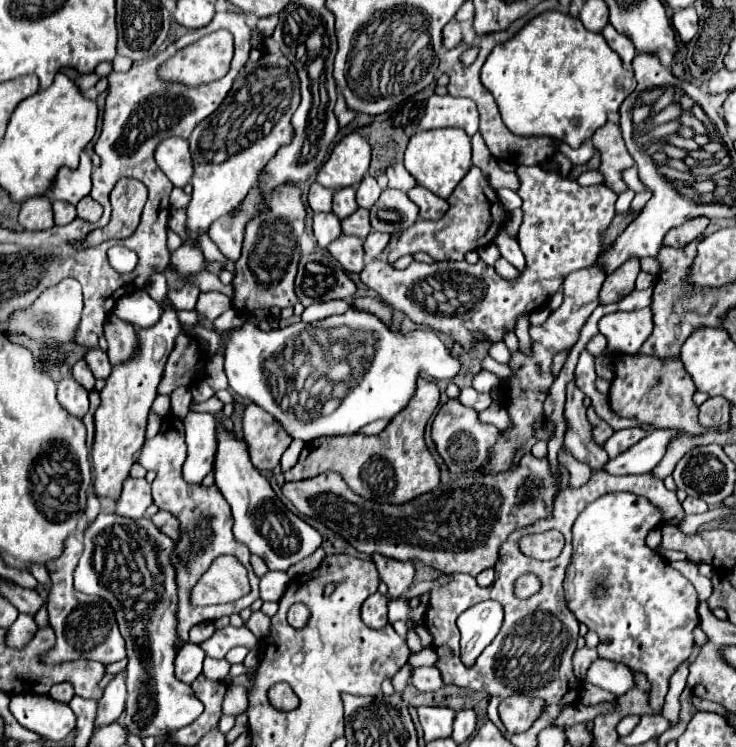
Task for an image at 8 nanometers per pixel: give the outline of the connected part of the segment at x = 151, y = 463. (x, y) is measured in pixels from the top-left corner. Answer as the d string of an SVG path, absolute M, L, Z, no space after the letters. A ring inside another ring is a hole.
M167 417L161 423L161 431L145 441L143 451L141 451L141 459L139 463L149 469L155 471L157 477L151 483L151 491L153 491L153 503L163 509L169 511L171 515L177 517L181 533L179 533L179 541L175 543L175 549L171 553L171 565L175 567L175 581L177 581L177 643L175 649L179 651L187 641L189 641L189 631L191 627L199 625L199 623L213 623L223 615L233 615L239 613L241 609L249 607L253 601L259 599L259 577L253 573L249 557L251 553L247 551L247 547L243 547L243 543L239 543L233 533L233 515L231 515L231 507L225 501L225 497L221 495L219 487L203 487L203 485L191 485L183 479L181 467L185 463L187 457L187 443L185 443L185 431L183 431L183 421L177 417ZM219 555L235 555L249 571L249 579L251 579L251 593L249 593L249 601L237 601L233 605L233 609L225 609L223 607L191 607L187 595L189 589L201 579L201 575L211 567L211 563L219 557Z

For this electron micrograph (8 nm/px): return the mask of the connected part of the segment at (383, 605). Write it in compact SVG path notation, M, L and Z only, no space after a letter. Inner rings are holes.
M373 593L361 605L361 619L371 629L381 629L387 625L387 597L381 593Z

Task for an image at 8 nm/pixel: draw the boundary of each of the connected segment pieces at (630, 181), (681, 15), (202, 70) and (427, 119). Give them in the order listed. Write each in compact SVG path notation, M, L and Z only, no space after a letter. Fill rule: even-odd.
M629 167L629 169L625 169L623 173L621 173L621 179L625 181L625 185L629 187L629 189L633 189L635 193L639 193L639 191L643 191L645 189L645 185L639 181L639 177L637 177L637 167Z
M685 7L681 11L675 11L671 21L673 21L673 27L683 43L691 41L699 31L699 19L695 13L695 7Z
M227 30L215 31L205 35L203 39L183 47L181 51L177 51L171 59L167 59L157 75L161 81L165 83L181 83L181 85L187 85L187 87L199 87L199 85L205 85L205 83L213 83L225 77L227 71L229 71L231 60L234 54L234 40L233 35Z
M433 95L427 101L427 109L419 127L421 129L459 127L459 129L465 129L469 137L473 137L479 131L479 113L471 99Z

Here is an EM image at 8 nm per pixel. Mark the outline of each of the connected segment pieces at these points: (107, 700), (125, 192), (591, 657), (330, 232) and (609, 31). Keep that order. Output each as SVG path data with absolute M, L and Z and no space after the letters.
M119 673L107 687L103 693L103 699L97 703L97 715L95 715L95 725L93 731L109 725L113 721L117 721L121 717L121 713L125 711L125 699L127 699L127 691L125 691L125 675Z
M119 179L115 189L111 191L111 221L105 227L99 227L93 231L91 237L87 237L87 243L81 243L81 247L89 247L95 243L103 243L109 239L127 239L135 233L141 211L147 201L147 187L137 179Z
M581 647L575 651L573 655L573 671L575 675L579 675L579 681L585 681L585 673L589 669L589 665L597 659L597 651L595 649L589 649L589 647Z
M315 213L313 215L313 233L319 247L327 247L333 239L341 235L341 221L335 213Z
M607 25L601 33L603 33L607 45L621 57L623 65L625 65L625 67L631 67L631 61L633 61L633 57L635 57L635 53L637 53L637 51L635 51L635 45L631 43L631 39L627 39L625 35L619 35L611 25Z

